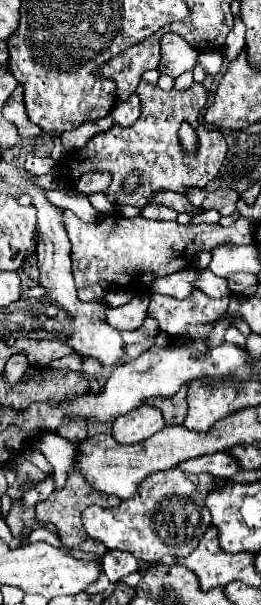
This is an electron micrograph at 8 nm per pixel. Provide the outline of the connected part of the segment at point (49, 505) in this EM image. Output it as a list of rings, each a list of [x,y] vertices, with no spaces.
[[[68,472],[66,486],[62,490],[54,490],[48,500],[36,504],[36,520],[40,524],[54,524],[64,548],[78,548],[78,550],[84,550],[84,552],[90,552],[90,554],[102,558],[108,548],[104,548],[104,544],[100,544],[98,540],[92,540],[84,532],[80,514],[82,514],[84,508],[88,508],[92,504],[98,504],[98,506],[116,506],[120,502],[122,502],[122,498],[118,498],[118,496],[108,496],[104,492],[96,492],[94,488],[88,488],[88,484],[84,484],[84,476],[80,476],[80,472]]]

